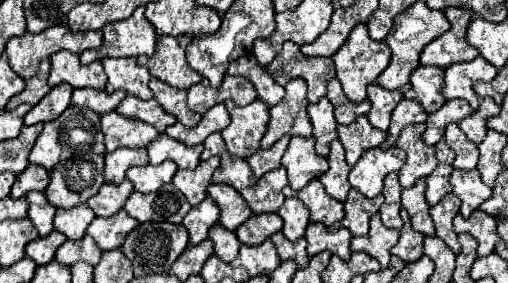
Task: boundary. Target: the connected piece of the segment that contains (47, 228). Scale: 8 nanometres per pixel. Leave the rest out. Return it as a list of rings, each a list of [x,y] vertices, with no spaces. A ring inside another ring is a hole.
[[[32,191],[26,195],[28,197],[28,217],[32,219],[32,223],[36,225],[40,237],[46,237],[54,227],[52,227],[52,221],[54,221],[54,213],[56,213],[56,207],[52,207],[48,203],[48,199],[44,197],[44,193],[40,191]]]

